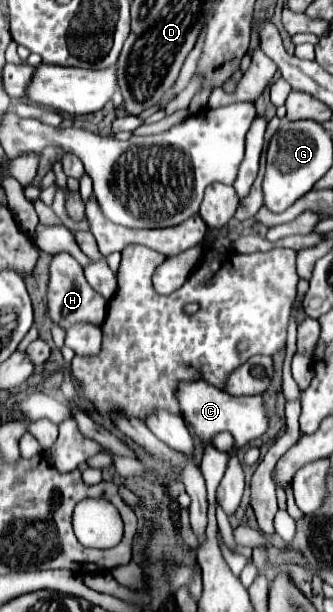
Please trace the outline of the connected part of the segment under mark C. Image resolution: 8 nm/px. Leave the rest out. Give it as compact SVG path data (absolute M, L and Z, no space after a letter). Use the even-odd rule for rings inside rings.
M185 383L181 385L179 393L177 393L177 399L179 399L179 405L185 413L185 419L187 423L193 427L193 431L197 433L199 439L203 441L209 441L213 435L217 433L231 433L233 439L235 439L235 453L245 447L249 441L253 439L259 439L267 433L269 429L269 415L267 415L267 409L265 409L265 401L261 395L253 395L253 397L233 397L229 395L227 391L221 391L209 383Z

